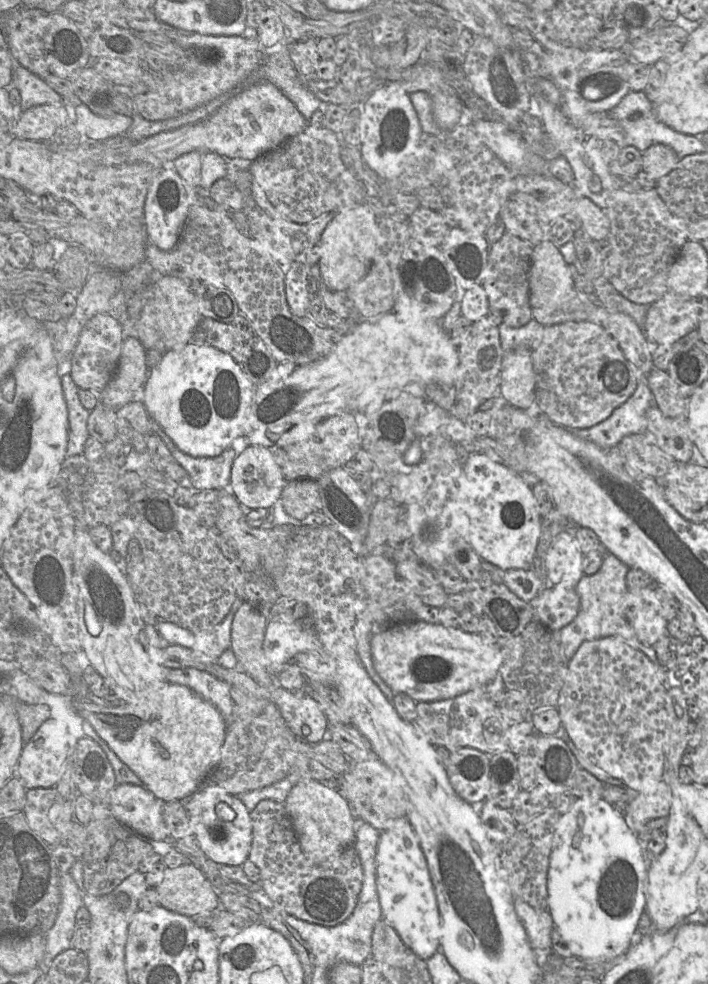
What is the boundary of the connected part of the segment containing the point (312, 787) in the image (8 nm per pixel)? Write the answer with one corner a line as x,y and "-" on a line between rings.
301,780
297,784
293,786
293,788
290,790
285,802
285,809
288,813
288,816
292,822
293,829
296,833
297,839
300,843
300,846
304,853
312,860
312,861
325,861
328,858
336,855
340,851
346,849
349,846
354,845
354,840
355,840
355,834
356,834
356,828
358,826
358,820
353,816
353,810
347,800
338,792
333,791
329,789
327,786
325,786
324,783
315,781
315,780

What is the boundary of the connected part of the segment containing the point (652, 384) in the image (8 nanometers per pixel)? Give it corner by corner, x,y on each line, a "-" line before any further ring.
653,368
646,376
654,404
669,418
686,417
688,399
682,397
668,373

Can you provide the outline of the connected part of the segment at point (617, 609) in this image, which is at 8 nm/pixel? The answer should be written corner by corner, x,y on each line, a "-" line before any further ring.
605,552
600,569
593,575
583,575
577,583
575,590
579,596
580,607
575,618
558,631
559,644
567,660
570,660
580,645
589,640
603,637
618,637
629,646
641,651
656,667
656,674
661,683
669,689
668,671
661,665
656,656
655,648
647,646
636,638
633,628
623,616
623,598
628,589
626,574
629,567
613,554

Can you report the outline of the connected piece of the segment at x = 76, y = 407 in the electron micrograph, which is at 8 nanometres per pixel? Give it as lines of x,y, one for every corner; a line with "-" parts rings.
70,374
61,377
61,386
68,412
66,457
81,455
89,437
87,422
90,412
82,406
78,397
78,387

